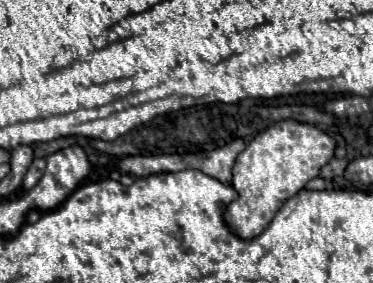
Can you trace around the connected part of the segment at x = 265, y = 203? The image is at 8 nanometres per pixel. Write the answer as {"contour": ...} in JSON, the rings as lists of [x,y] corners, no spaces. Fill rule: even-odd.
{"contour":[[[294,119],[278,121],[266,131],[258,133],[250,145],[236,157],[232,187],[238,191],[238,201],[232,201],[224,213],[224,219],[234,229],[238,237],[254,239],[258,237],[278,209],[292,199],[304,185],[318,177],[320,169],[334,157],[336,141],[322,129],[310,123],[300,123]]]}

